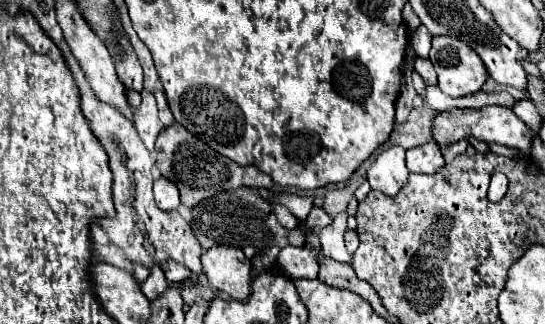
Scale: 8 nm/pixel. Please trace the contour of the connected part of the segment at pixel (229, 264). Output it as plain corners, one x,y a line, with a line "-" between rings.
212,247
202,255
202,267
208,283
236,301
246,301
250,295
252,261
238,247

